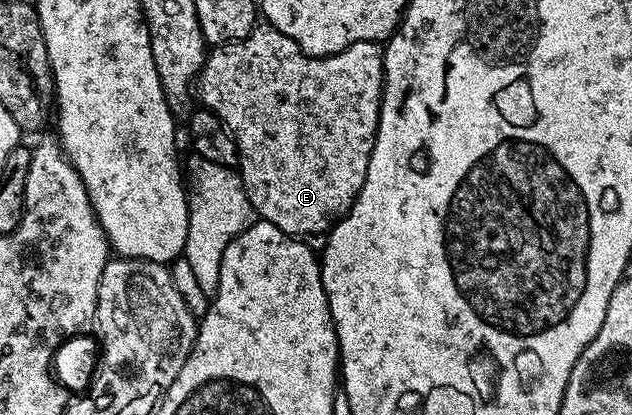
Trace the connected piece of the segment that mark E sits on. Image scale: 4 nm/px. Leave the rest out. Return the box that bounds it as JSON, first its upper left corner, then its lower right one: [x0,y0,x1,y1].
[193,22,383,238]

